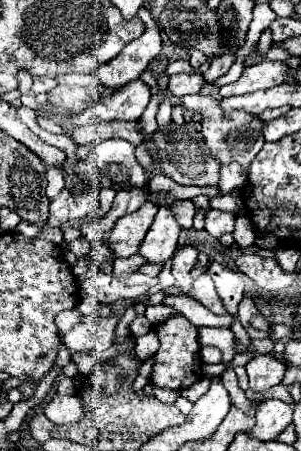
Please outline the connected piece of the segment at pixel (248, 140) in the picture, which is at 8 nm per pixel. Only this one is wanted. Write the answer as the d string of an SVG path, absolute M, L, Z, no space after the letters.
M192 94L180 97L181 104L188 110L196 110L203 117L203 139L211 151L211 155L219 160L221 166L229 165L237 161L245 172L248 172L251 159L261 151L265 139L263 139L263 125L265 121L257 115L249 115L243 111L231 111L225 113L217 99L209 95Z

